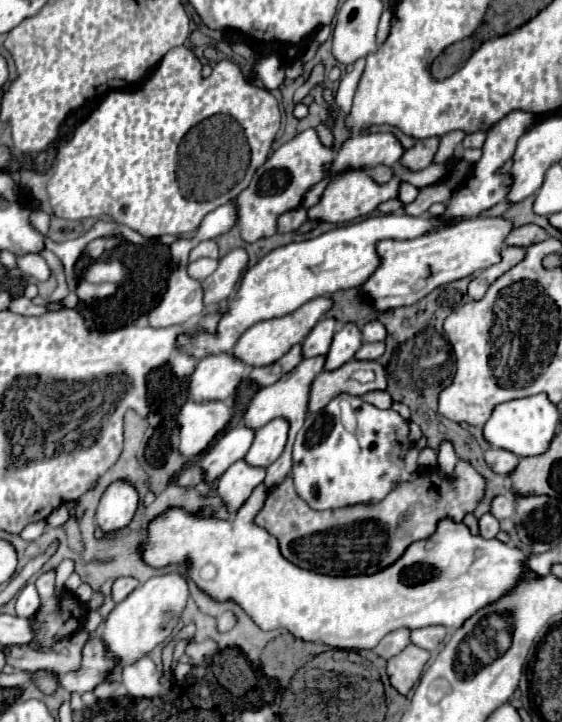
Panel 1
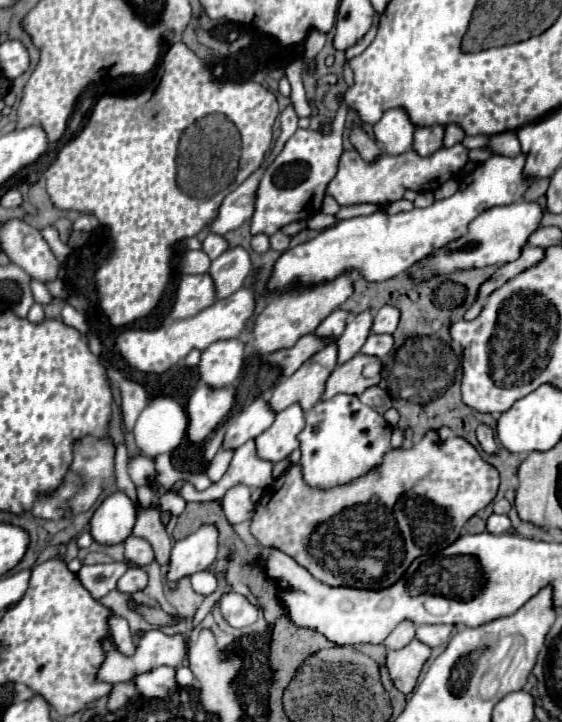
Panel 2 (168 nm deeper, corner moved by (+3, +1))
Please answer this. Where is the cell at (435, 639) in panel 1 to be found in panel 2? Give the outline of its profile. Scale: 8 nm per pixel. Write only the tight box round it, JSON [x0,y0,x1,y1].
[416,624,454,646]

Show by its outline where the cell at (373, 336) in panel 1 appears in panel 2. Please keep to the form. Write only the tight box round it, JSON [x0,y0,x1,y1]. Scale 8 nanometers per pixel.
[372,306,400,334]

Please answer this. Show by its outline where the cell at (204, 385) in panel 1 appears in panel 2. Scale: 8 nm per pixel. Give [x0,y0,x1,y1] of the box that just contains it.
[200,338,244,388]

